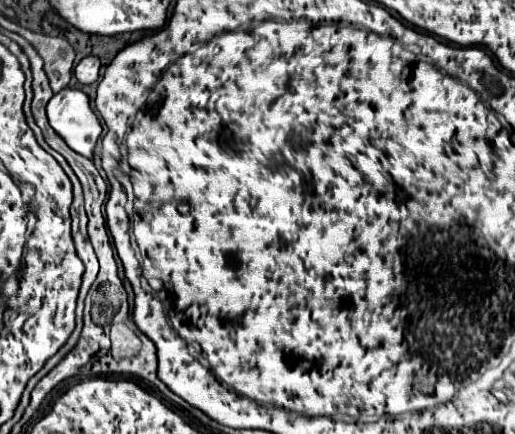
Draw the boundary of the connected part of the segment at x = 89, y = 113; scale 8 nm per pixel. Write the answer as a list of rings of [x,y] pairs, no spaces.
[[[63,88],[53,94],[47,104],[47,118],[51,128],[67,142],[67,146],[85,158],[93,156],[101,134],[101,124],[89,106],[85,92],[77,88]]]

